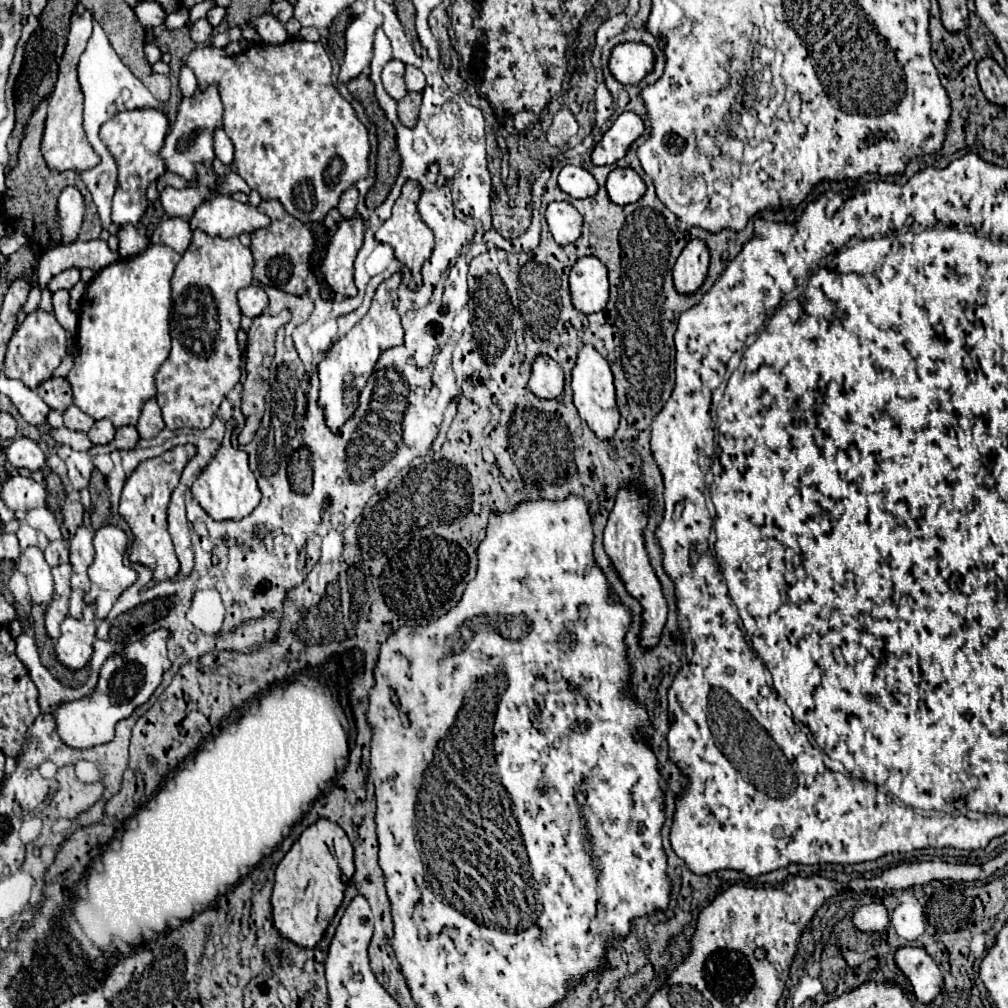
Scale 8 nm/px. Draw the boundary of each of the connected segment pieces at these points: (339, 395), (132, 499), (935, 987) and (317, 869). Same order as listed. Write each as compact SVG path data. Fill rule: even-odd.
M392 274L388 280L384 280L374 294L368 314L344 338L340 338L320 362L318 406L324 408L324 422L334 434L338 434L340 428L344 426L344 420L348 420L354 414L358 406L358 396L366 386L368 378L372 376L380 354L404 342L404 330L400 326L400 316L396 314L398 284L400 284L400 274Z
M156 456L152 460L144 460L144 464L140 464L132 472L132 476L126 480L126 486L122 490L118 512L128 522L130 530L134 534L130 560L146 564L146 566L154 566L152 584L174 578L180 568L172 540L168 536L168 524L166 524L166 508L168 508L170 494L176 488L178 480L180 480L180 476L174 472L174 468L166 460L166 456Z
M902 946L894 952L894 962L912 984L916 1000L924 1004L932 1002L942 988L942 974L928 952L914 946Z
M320 818L316 824L308 826L292 844L276 868L272 892L272 922L284 940L306 950L318 946L344 900L344 892L354 874L352 852L354 848L346 832L328 818Z

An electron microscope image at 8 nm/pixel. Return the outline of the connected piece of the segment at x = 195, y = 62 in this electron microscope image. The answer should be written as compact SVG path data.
M290 38L284 44L272 46L272 44L254 44L250 48L246 48L244 52L240 52L238 56L228 56L224 52L224 48L214 48L214 46L204 46L204 48L196 48L190 56L186 66L196 74L198 80L198 88L202 92L206 92L210 86L216 86L224 104L224 114L222 114L222 128L228 134L228 138L234 144L234 166L238 170L238 174L246 180L246 184L256 190L264 200L280 200L282 206L286 208L288 214L292 214L294 218L298 218L300 222L322 222L324 216L338 206L340 196L354 186L358 180L368 176L368 158L370 158L370 138L368 138L368 128L358 120L356 110L352 108L352 104L342 98L342 94L336 90L336 86L332 84L332 62L328 58L328 54L324 52L322 42L308 42L308 40L298 40L298 38Z

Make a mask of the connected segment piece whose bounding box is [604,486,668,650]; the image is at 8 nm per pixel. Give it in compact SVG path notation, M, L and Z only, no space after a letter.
M628 486L618 492L616 506L608 518L608 524L604 528L604 550L608 558L612 560L612 566L618 572L618 578L622 580L626 592L636 598L642 606L642 628L638 634L638 644L642 648L654 648L660 642L660 634L666 622L666 600L660 590L660 582L648 562L648 554L644 550L644 536L642 530L646 526L644 510L648 506L648 498L642 496L642 490L638 486Z

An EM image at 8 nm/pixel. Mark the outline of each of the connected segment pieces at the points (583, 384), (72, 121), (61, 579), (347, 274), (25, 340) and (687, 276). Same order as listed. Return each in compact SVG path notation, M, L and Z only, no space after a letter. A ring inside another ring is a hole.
M582 346L578 350L578 362L572 372L572 390L574 390L574 406L580 418L586 420L588 428L596 434L596 438L612 440L620 424L614 374L610 370L610 364L592 346Z
M84 8L72 14L70 20L70 32L68 32L68 44L60 62L60 72L58 72L58 82L52 90L50 104L48 104L48 118L46 118L46 130L42 138L42 154L44 160L50 168L64 172L64 170L90 170L100 162L100 156L94 152L90 142L86 140L84 128L82 128L82 88L78 82L78 58L84 52L88 40L92 36L92 14Z
M62 564L52 568L54 576L54 600L46 608L46 632L50 634L52 640L60 638L60 624L68 616L68 606L70 606L70 576L72 576L72 566Z
M356 214L348 220L340 220L336 234L332 236L328 254L322 264L322 274L330 288L338 294L356 296L358 292L354 284L354 260L364 244L366 228L366 220Z
M38 308L30 312L24 318L24 322L18 324L18 328L14 330L4 360L4 374L8 378L22 380L28 388L36 390L42 382L54 376L54 370L60 366L64 356L66 356L66 330L60 326L60 322L52 312Z
M692 238L674 266L674 286L678 292L688 294L702 286L710 264L710 250L702 238Z

